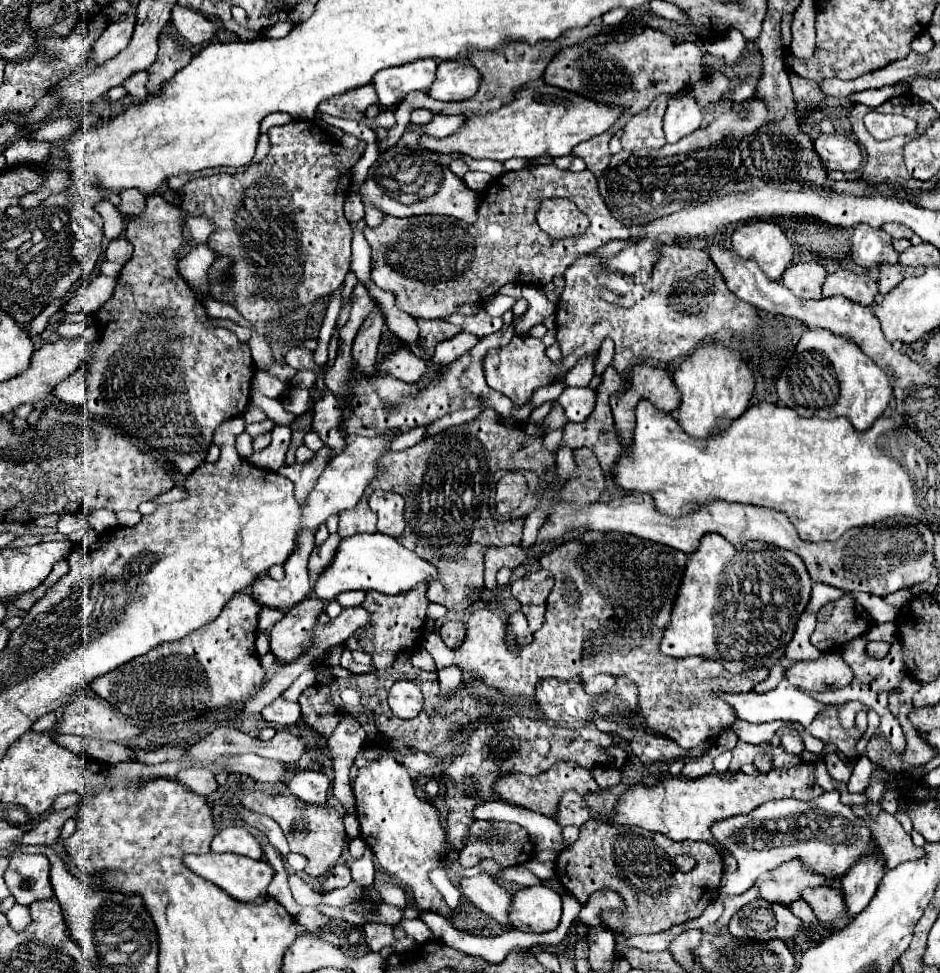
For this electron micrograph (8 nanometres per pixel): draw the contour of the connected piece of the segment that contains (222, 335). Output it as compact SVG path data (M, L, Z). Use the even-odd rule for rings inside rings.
M154 194L148 196L146 198L146 210L142 214L136 214L136 216L132 216L128 220L126 230L124 230L124 238L134 246L134 254L124 264L124 268L122 268L122 272L118 276L118 286L116 286L114 296L94 316L96 318L96 324L98 324L98 330L100 330L100 338L102 338L102 344L100 344L100 348L96 352L96 358L90 360L88 364L82 364L74 374L70 374L64 382L60 382L54 388L54 396L58 400L62 400L64 404L84 406L92 416L96 416L98 420L104 420L116 434L122 434L122 436L130 438L132 442L136 440L136 444L140 446L140 450L146 450L146 452L154 454L158 460L162 460L166 466L170 466L176 476L188 476L200 464L204 464L204 460L208 456L208 448L212 444L214 430L222 422L226 422L230 418L236 418L236 416L242 416L248 410L248 402L250 402L250 382L254 378L254 368L252 368L254 362L252 362L248 344L240 344L238 338L230 330L226 330L226 328L214 328L212 324L206 322L208 316L206 316L200 300L196 298L196 294L192 292L192 288L184 282L184 278L176 270L176 264L178 264L176 250L184 244L184 238L182 238L182 212L180 212L180 208L176 204L166 202L162 196L154 196Z

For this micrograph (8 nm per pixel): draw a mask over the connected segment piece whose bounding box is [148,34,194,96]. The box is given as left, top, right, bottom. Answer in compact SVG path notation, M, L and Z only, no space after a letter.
M160 34L158 38L158 44L160 44L160 50L158 50L158 58L156 62L148 68L150 72L150 82L148 82L148 90L152 94L160 94L162 92L162 86L174 78L174 74L186 66L190 60L192 60L192 50L178 42L176 36L172 34Z

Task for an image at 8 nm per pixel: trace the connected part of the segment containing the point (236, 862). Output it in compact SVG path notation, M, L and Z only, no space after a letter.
M186 854L182 858L182 862L198 876L202 876L204 880L216 884L218 888L222 888L226 894L230 894L232 898L240 900L240 902L252 902L256 896L264 896L268 890L268 884L272 880L272 866L268 866L268 862L264 860L250 860L246 856L234 856L234 854Z

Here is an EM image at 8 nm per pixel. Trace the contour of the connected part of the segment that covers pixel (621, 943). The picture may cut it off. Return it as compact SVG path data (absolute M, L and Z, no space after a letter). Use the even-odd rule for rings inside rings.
M672 926L666 932L658 934L634 934L634 936L624 936L616 934L616 954L620 956L624 948L638 948L644 952L660 952L666 950L668 944L682 932L682 926Z

